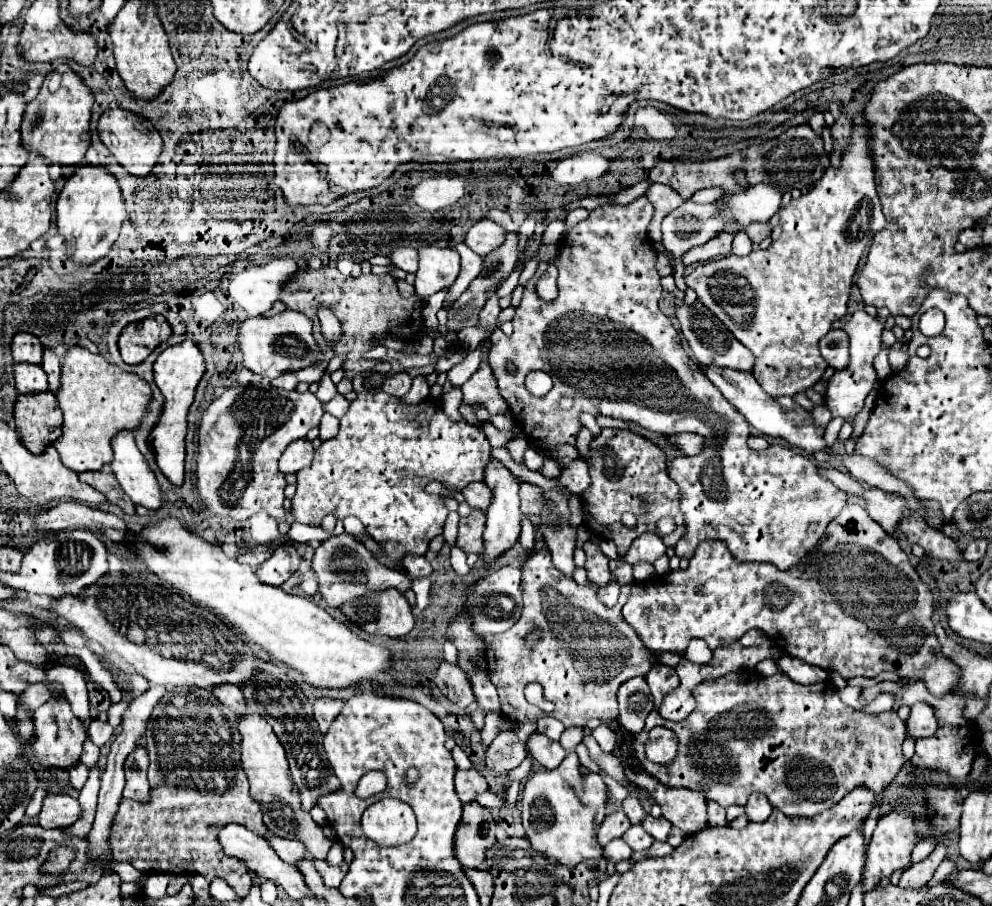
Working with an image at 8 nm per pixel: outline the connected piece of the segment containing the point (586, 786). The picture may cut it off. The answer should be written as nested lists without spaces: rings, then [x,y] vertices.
[[[575,752],[555,770],[537,770],[523,788],[523,826],[527,838],[551,864],[577,866],[589,858],[601,858],[603,848],[597,844],[597,828],[607,816],[607,786],[599,774],[581,776]]]

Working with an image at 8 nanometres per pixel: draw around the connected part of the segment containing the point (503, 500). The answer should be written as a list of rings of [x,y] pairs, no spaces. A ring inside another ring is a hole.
[[[495,458],[489,460],[487,470],[485,470],[485,482],[489,484],[489,488],[493,488],[493,504],[489,506],[489,512],[487,512],[487,524],[485,524],[485,532],[483,532],[485,550],[483,550],[481,560],[483,560],[485,568],[491,568],[491,564],[519,540],[521,510],[519,510],[519,494],[517,494],[519,482],[499,460],[495,460]]]

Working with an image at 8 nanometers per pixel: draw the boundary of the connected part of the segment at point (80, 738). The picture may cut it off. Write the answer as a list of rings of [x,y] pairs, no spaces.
[[[47,700],[35,716],[37,722],[37,738],[33,744],[35,758],[43,768],[71,768],[79,762],[81,756],[81,746],[85,742],[85,730],[79,718],[73,716],[71,706],[67,700]]]

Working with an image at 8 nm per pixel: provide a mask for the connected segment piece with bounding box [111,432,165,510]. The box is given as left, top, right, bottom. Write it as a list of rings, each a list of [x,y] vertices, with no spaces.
[[[119,432],[113,438],[113,472],[125,490],[125,494],[137,504],[149,510],[159,510],[163,506],[161,486],[149,468],[145,456],[135,446],[133,432]]]

